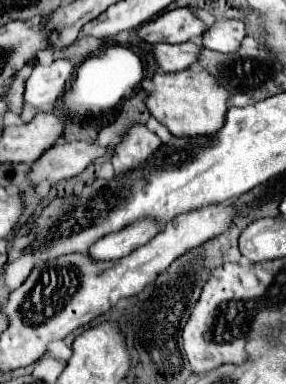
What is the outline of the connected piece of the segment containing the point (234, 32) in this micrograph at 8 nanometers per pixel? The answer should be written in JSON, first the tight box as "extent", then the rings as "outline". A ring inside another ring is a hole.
{"extent":[202,20,246,54],"outline":[[[240,20],[214,22],[212,28],[202,36],[202,46],[222,54],[232,54],[240,48],[244,36],[246,30],[244,30],[244,22]]]}

